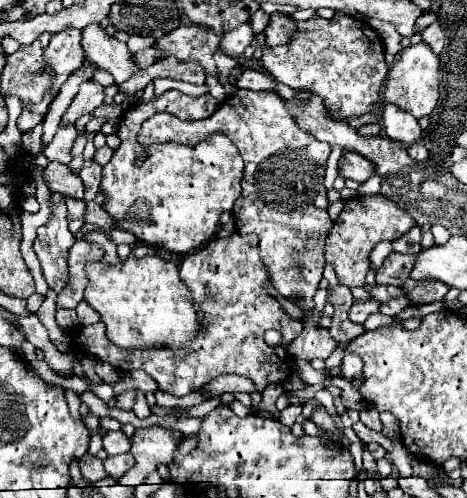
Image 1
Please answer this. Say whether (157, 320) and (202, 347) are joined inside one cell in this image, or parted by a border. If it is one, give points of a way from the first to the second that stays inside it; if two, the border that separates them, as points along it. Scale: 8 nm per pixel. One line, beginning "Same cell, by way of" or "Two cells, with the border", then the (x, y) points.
Two cells, with the border (130, 349), (147, 350), (169, 347), (171, 350), (177, 350), (191, 344), (198, 336), (199, 330), (201, 330), (200, 314), (196, 307)

